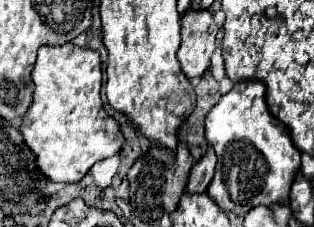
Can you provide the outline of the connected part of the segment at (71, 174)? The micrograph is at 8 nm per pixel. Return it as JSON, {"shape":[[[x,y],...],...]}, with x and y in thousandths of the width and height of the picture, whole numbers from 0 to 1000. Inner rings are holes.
{"shape":[[[232,185],[201,203],[131,203],[105,308],[105,361],[105,458],[73,511],[73,546],[61,573],[92,652],[111,670],[118,731],[137,749],[150,784],[201,811],[252,802],[303,714],[366,687],[385,661],[398,608],[385,590],[379,537],[354,520],[322,467],[322,247],[303,220],[252,211]]]}

